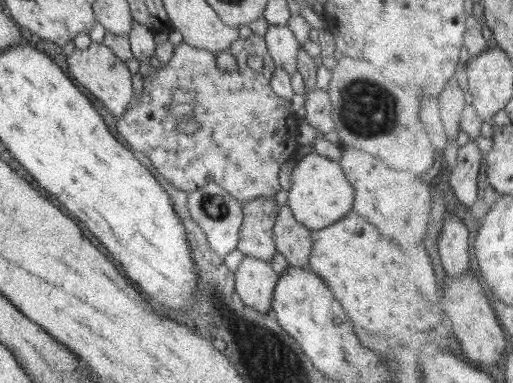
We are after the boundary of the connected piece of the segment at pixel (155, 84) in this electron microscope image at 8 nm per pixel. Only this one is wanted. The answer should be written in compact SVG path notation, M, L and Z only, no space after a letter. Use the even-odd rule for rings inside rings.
M237 46L231 49L231 54L236 59L237 68L225 71L217 66L217 52L173 52L171 59L162 63L162 68L158 68L143 80L141 100L134 96L125 115L117 119L117 131L120 139L158 177L165 180L169 188L175 186L177 190L192 193L209 183L217 183L244 205L253 199L274 196L282 190L278 178L281 165L290 158L296 158L299 150L296 141L299 117L294 114L291 102L279 99L270 86L269 78L274 73L271 54L263 52L263 62L267 62L267 66L263 63L259 70L253 70L247 64L247 59L253 56L255 60L259 60L261 52L247 51ZM177 88L193 90L197 94L192 103L195 108L191 112L194 115L191 120L196 120L201 128L194 134L178 132L180 118L168 112L171 95Z

